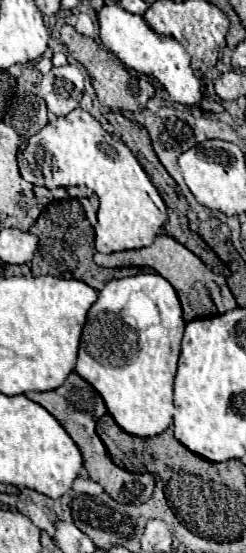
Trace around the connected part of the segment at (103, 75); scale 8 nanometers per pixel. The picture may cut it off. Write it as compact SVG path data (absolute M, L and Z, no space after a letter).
M62 26L60 42L68 48L70 56L76 58L88 70L88 74L92 78L92 86L96 90L96 96L98 96L100 104L104 104L104 106L108 106L111 109L116 108L119 111L140 112L154 95L155 89L153 86L128 86L130 72L124 68L124 64L110 50L102 48L94 38L78 34L72 26Z

